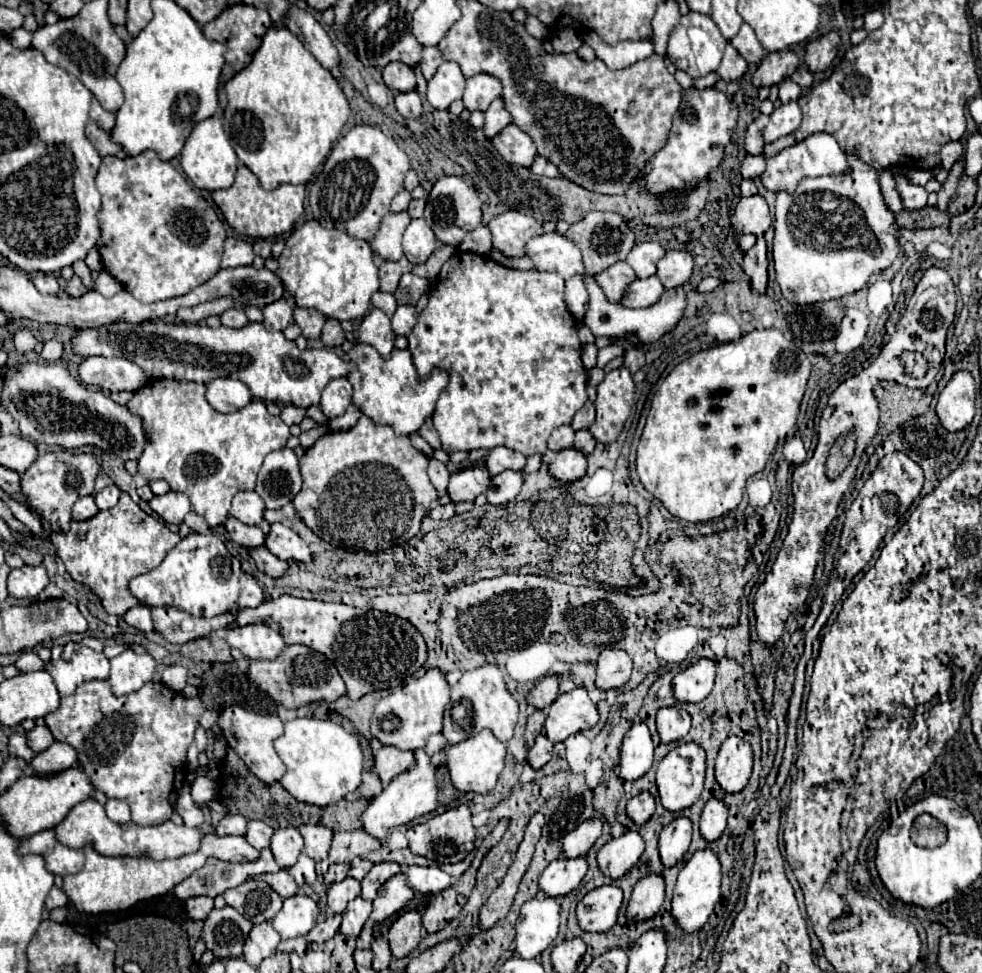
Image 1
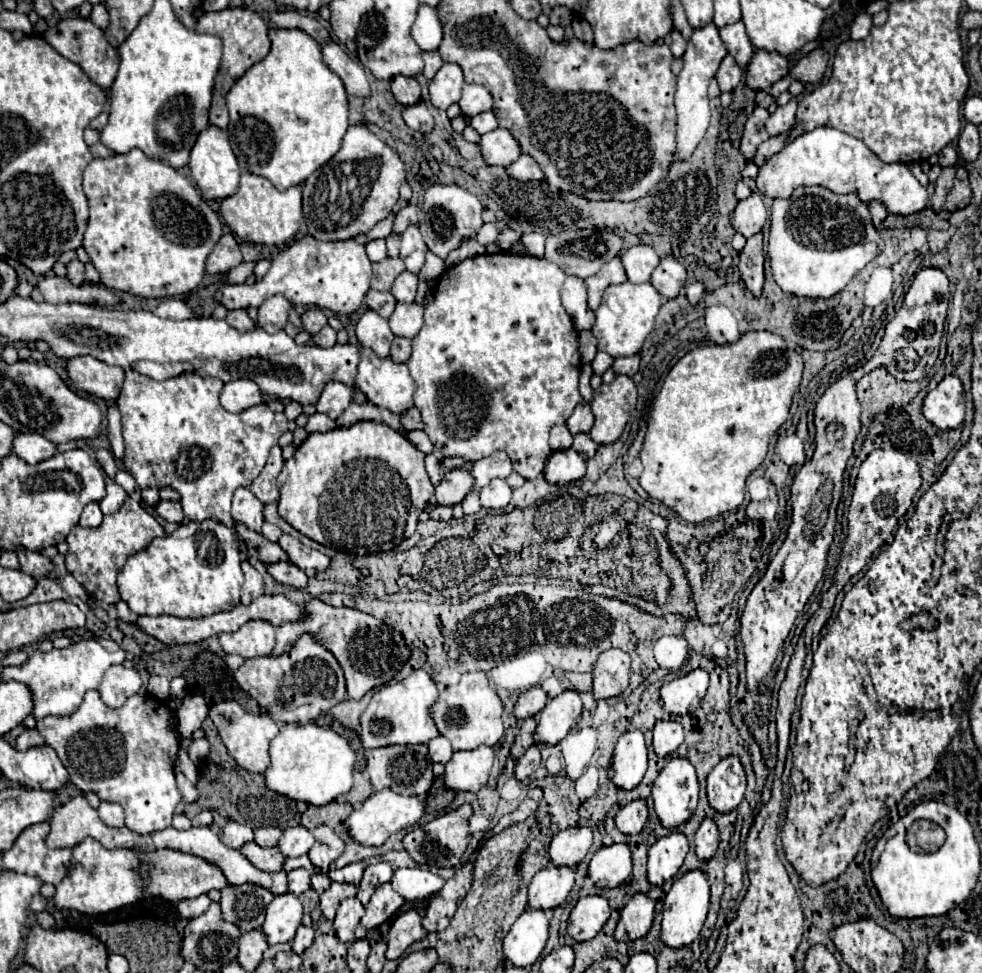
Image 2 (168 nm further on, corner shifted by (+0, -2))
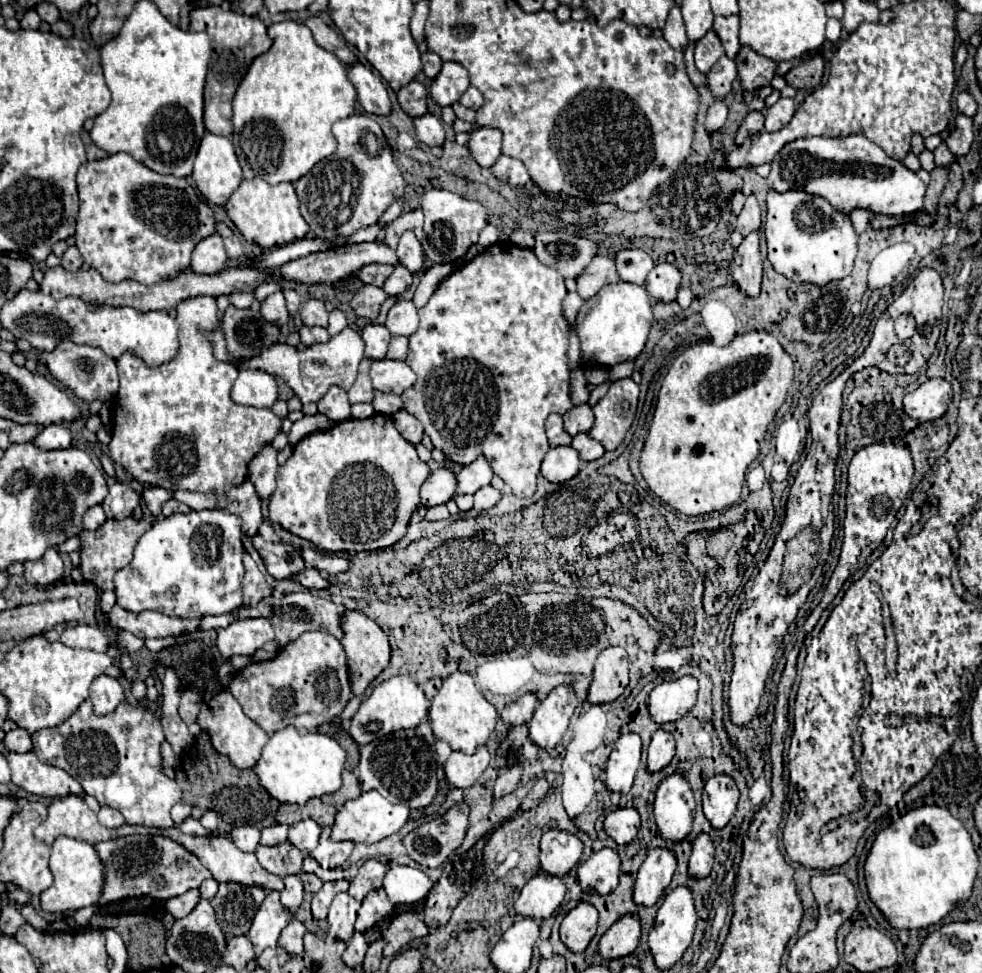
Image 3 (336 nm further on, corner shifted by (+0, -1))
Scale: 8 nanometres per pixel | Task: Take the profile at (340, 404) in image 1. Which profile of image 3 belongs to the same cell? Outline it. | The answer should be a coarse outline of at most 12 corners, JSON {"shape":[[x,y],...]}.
{"shape":[[332,387],[320,401],[318,411],[332,421],[350,419],[348,393]]}

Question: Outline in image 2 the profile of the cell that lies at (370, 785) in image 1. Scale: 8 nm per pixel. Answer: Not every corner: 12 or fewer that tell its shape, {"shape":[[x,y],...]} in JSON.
{"shape":[[354,772],[354,786],[344,802],[362,804],[372,794],[372,784]]}

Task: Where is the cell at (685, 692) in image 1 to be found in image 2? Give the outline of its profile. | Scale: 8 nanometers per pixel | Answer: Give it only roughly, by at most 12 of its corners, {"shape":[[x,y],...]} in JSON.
{"shape":[[692,670],[660,688],[668,714],[682,716],[700,706],[708,672]]}

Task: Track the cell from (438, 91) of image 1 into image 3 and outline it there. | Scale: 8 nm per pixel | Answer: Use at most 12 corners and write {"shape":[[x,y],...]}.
{"shape":[[444,63],[430,97],[452,105],[468,89],[468,71]]}

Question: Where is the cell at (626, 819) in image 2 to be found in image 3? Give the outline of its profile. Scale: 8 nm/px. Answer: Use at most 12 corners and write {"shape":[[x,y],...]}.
{"shape":[[634,807],[606,815],[604,831],[618,843],[630,843],[640,829]]}

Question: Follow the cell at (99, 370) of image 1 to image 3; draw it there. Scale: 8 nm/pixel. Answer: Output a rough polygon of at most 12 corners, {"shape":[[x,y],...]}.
{"shape":[[60,343],[42,353],[76,397],[112,401],[116,361],[98,347]]}

